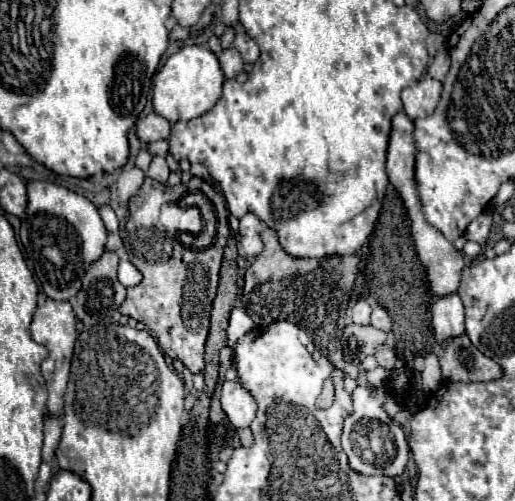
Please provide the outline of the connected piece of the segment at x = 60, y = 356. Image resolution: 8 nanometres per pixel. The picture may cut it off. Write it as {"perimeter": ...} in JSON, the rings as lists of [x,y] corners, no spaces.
{"perimeter":[[[47,298],[41,306],[37,306],[29,330],[31,330],[33,340],[47,346],[47,350],[49,350],[49,356],[41,364],[41,372],[43,372],[43,378],[47,382],[47,392],[49,392],[47,408],[49,408],[49,414],[61,414],[63,394],[65,394],[65,388],[69,382],[69,364],[71,364],[73,346],[75,346],[75,338],[77,338],[75,314],[73,314],[71,302],[53,302],[51,298]]]}

